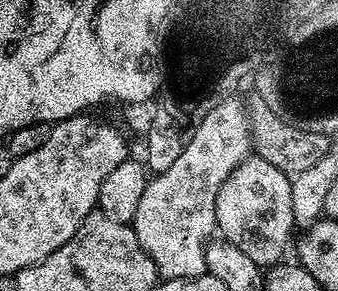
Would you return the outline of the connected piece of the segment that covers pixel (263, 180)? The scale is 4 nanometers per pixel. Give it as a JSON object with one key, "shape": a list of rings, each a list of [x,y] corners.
{"shape":[[[249,157],[241,166],[233,169],[231,176],[223,182],[215,195],[215,221],[218,234],[226,242],[241,249],[241,253],[245,253],[245,257],[252,259],[261,269],[270,268],[284,258],[282,255],[287,247],[287,237],[290,231],[293,231],[291,184],[288,172],[282,171],[277,165],[270,164],[263,158]]]}

